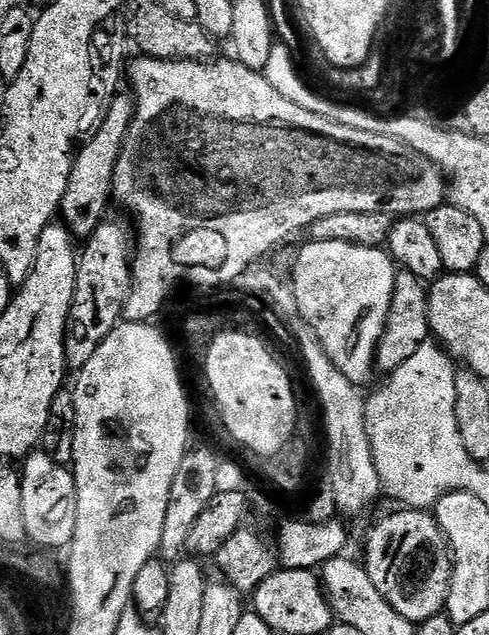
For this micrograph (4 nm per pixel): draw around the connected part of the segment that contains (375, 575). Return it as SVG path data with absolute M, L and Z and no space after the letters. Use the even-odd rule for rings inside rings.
M398 509L391 519L376 524L370 531L364 566L368 577L372 577L372 585L378 587L380 597L384 597L384 601L388 601L388 605L392 605L396 609L396 613L406 615L408 611L406 607L427 607L425 610L431 615L443 614L446 598L450 592L452 556L448 540L442 533L442 526L429 510ZM390 587L398 587L398 599L390 592Z

